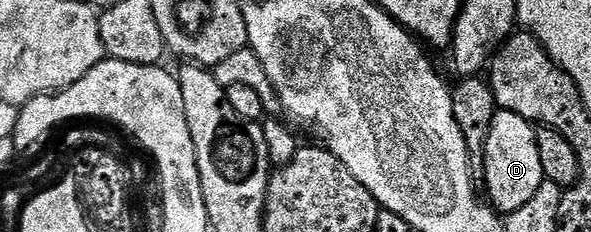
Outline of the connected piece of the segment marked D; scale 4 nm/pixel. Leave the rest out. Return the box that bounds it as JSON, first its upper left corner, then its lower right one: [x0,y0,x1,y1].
[483,111,544,214]

